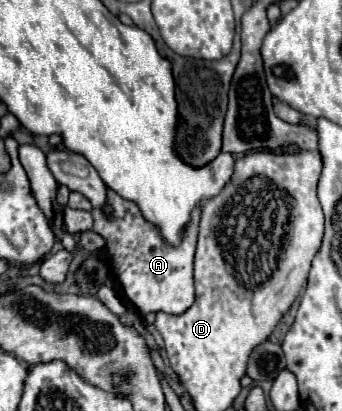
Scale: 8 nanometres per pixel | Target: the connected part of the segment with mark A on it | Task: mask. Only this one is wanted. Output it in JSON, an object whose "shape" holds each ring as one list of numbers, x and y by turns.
{"shape":[[106,188,106,204,112,208,112,212,106,212,102,208,92,210,94,218,92,230,106,240,108,254,114,262,114,270,118,274,126,298,140,310,140,314,160,310,168,314,186,312,194,300,192,262,200,222,200,204,192,210,190,222,178,246,170,246,168,242,164,242,158,226,150,224,134,202,122,200,122,196,110,188]]}

